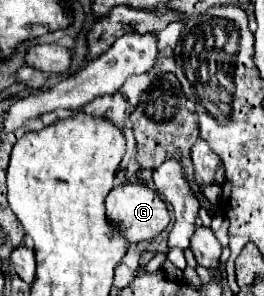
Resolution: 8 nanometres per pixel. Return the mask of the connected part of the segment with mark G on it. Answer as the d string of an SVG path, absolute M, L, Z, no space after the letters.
M134 182L134 184L124 184L124 186L112 188L110 194L106 196L106 210L108 210L110 220L128 236L130 242L152 240L170 222L166 202L158 196L158 192L148 188L144 182Z

